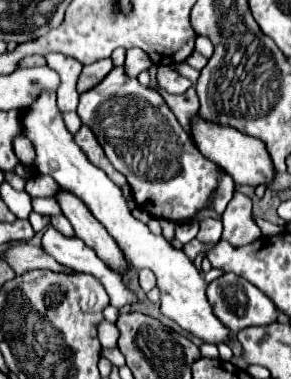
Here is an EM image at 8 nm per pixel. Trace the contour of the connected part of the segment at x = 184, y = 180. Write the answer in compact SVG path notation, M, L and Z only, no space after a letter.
M115 67L99 85L81 95L77 115L95 133L111 165L127 177L137 207L155 219L181 223L211 207L209 199L219 187L221 173L213 161L199 153L173 111L165 107L161 113L163 105L157 91L129 79L123 67Z

